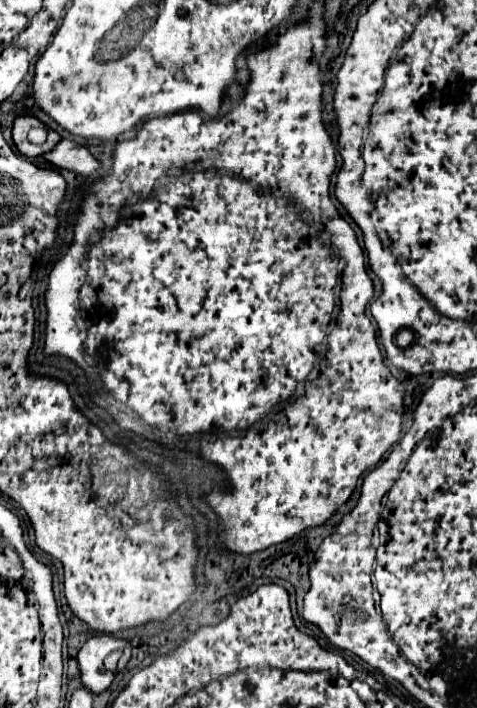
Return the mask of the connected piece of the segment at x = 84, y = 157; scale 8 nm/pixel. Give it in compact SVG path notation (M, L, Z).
M61 139L53 151L47 151L43 155L43 159L59 169L73 171L77 175L91 175L101 169L101 163L83 145L69 139Z

